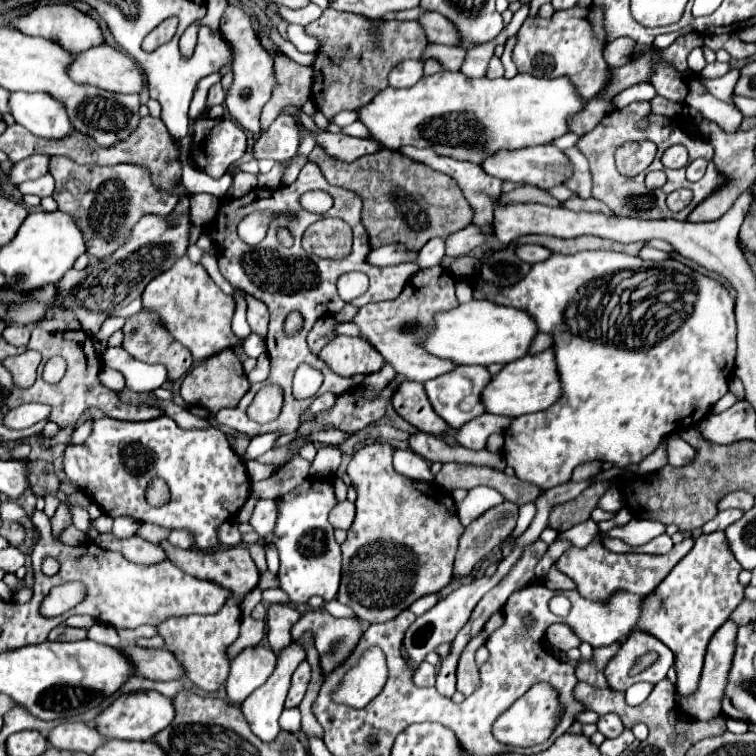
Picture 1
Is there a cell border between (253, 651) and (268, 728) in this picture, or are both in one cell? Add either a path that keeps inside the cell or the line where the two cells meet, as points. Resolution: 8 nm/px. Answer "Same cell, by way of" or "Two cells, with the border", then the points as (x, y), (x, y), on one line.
Two cells, with the border (240, 707), (246, 701), (246, 698), (254, 690), (260, 689), (260, 686), (263, 686), (274, 673), (277, 657)

